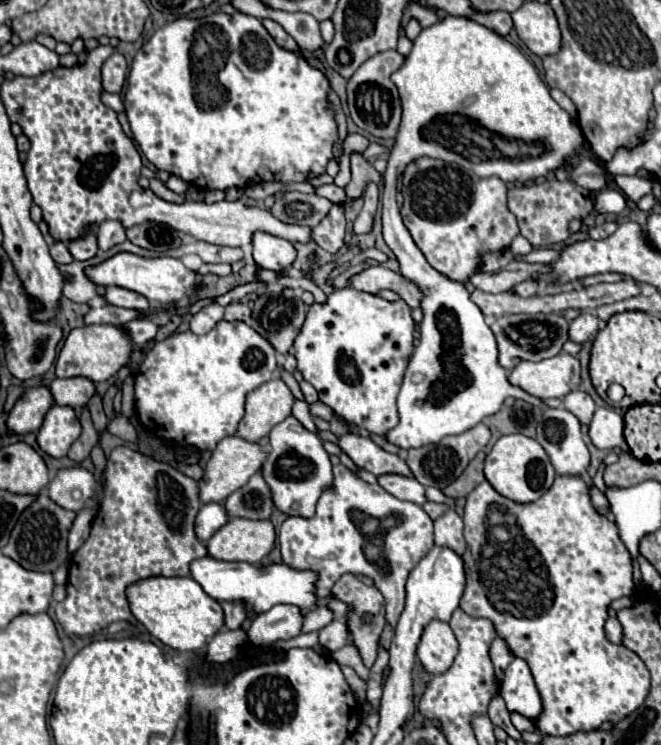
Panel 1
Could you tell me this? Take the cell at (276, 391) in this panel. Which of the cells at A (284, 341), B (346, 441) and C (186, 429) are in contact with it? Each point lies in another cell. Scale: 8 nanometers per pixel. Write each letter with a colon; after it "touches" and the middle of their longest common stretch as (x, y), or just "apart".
A: apart
B: apart
C: touches (245, 400)

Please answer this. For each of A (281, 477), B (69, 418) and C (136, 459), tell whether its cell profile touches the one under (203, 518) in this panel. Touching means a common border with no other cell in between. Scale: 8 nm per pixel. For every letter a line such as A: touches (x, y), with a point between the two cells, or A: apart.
A: apart
B: apart
C: touches (194, 527)

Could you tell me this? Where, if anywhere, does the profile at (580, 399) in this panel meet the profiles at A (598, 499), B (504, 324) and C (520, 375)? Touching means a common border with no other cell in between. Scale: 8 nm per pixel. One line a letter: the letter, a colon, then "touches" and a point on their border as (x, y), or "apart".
A: apart
B: apart
C: touches (570, 392)

